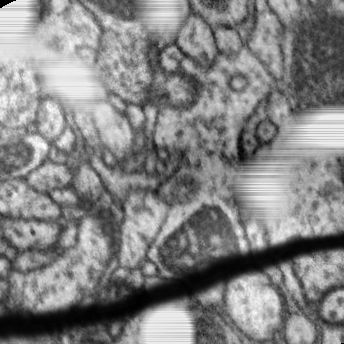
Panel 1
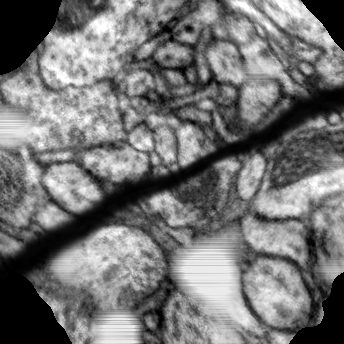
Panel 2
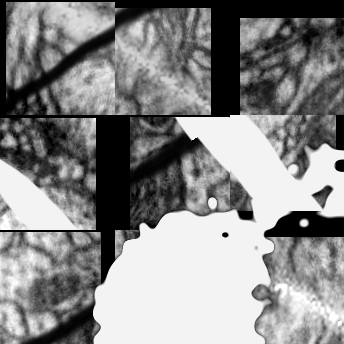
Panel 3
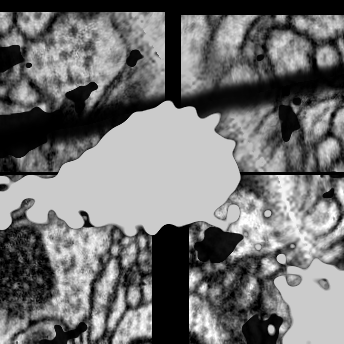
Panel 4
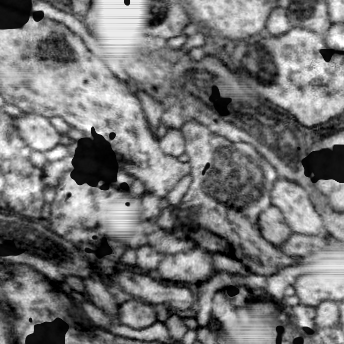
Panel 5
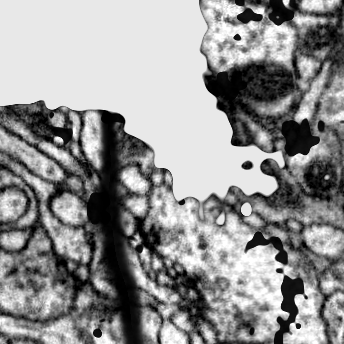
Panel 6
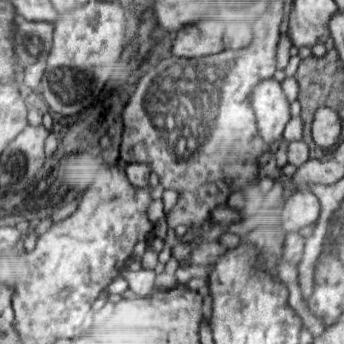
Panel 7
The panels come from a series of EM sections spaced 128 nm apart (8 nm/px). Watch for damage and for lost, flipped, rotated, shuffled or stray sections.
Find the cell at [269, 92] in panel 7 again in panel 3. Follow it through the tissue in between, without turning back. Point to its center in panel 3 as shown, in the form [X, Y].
[126, 77]

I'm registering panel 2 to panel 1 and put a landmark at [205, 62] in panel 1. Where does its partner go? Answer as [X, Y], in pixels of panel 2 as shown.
[59, 186]

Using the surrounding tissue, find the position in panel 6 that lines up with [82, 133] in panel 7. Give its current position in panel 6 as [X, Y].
[243, 139]

